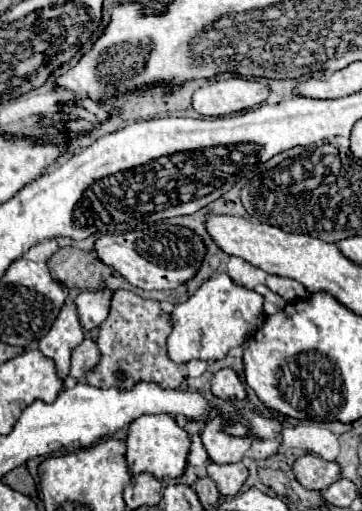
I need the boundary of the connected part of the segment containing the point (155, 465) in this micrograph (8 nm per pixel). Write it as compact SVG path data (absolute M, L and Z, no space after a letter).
M142 415L134 419L128 427L128 437L126 437L126 459L128 459L128 469L130 473L142 473L148 471L158 479L164 477L180 477L186 471L186 459L190 451L190 437L186 429L182 429L172 415Z

